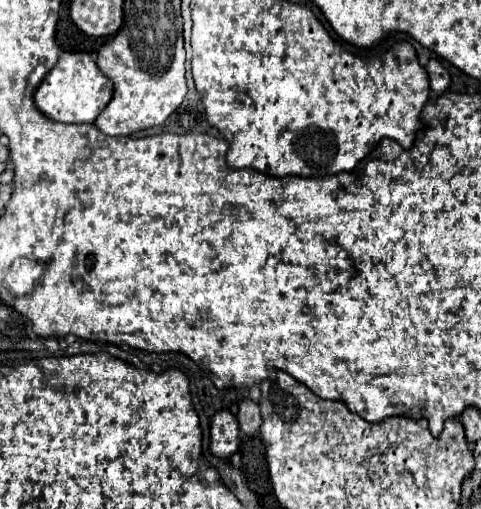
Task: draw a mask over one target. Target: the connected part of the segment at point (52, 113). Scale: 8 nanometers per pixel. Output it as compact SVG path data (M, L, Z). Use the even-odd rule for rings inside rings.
M63 52L55 68L45 76L35 92L35 104L45 116L65 124L93 124L113 96L111 80L99 70L87 52Z

